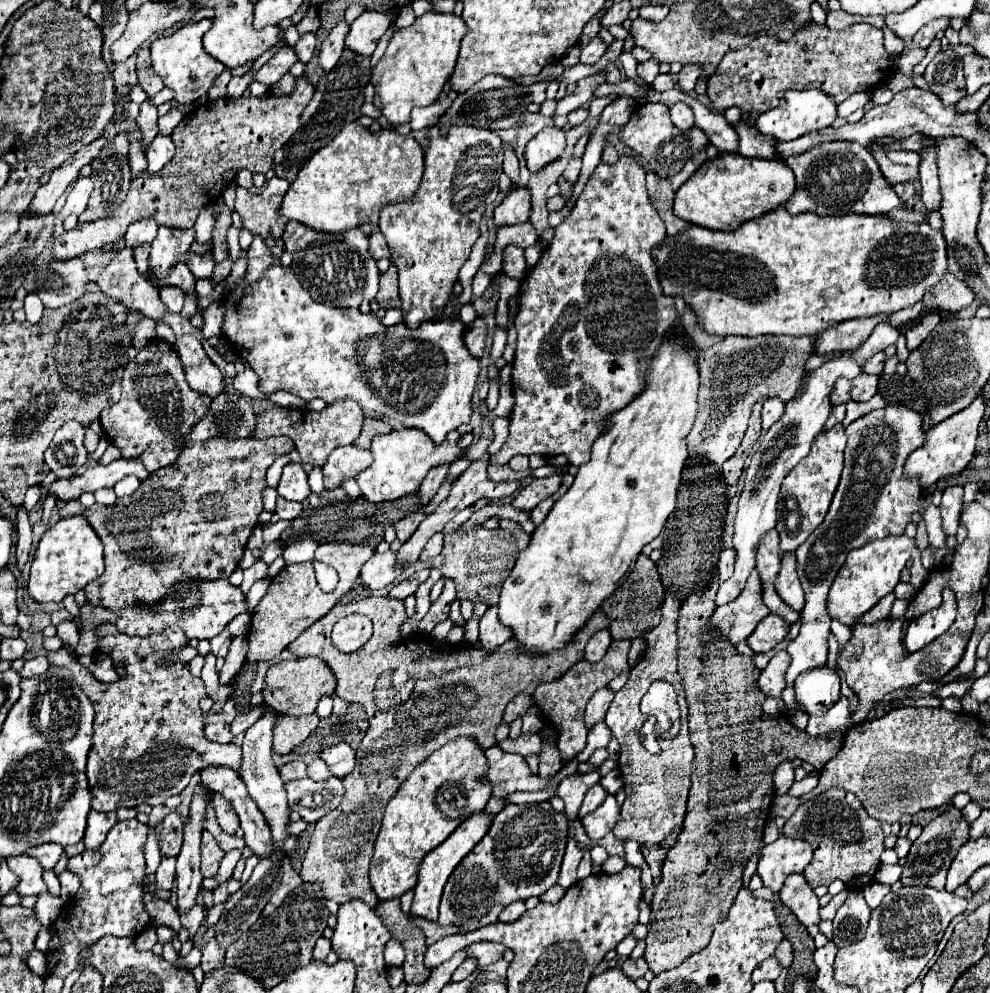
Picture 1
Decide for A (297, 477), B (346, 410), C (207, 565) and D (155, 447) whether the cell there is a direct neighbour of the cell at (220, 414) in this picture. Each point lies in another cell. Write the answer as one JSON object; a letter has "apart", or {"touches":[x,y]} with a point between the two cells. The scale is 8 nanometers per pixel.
{"A":"apart","B":{"touches":[254,424]},"C":{"touches":[219,435]},"D":{"touches":[198,421]}}

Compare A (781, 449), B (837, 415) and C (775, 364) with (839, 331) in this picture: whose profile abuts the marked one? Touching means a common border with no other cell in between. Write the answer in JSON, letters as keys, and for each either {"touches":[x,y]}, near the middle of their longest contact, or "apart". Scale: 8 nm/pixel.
{"A":{"touches":[866,339]},"B":"apart","C":{"touches":[814,344]}}

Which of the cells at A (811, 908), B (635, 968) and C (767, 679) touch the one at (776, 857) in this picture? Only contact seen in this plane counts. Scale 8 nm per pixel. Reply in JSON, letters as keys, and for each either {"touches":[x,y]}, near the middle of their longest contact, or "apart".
{"A":{"touches":[789,876]},"B":"apart","C":"apart"}

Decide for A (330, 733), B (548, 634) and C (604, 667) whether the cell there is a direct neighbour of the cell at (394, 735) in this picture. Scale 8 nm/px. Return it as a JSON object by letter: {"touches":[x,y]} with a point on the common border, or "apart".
{"A":{"touches":[367,721]},"B":{"touches":[555,650]},"C":{"touches":[557,678]}}

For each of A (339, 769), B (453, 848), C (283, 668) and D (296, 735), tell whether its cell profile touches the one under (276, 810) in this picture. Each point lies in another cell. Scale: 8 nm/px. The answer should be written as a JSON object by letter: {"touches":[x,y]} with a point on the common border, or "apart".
{"A":"apart","B":"apart","C":{"touches":[273,708]},"D":{"touches":[273,733]}}

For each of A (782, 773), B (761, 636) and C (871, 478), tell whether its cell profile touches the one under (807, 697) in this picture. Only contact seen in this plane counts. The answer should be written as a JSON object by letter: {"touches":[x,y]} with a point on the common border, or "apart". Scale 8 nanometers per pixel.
{"A":"apart","B":"apart","C":{"touches":[806,671]}}

